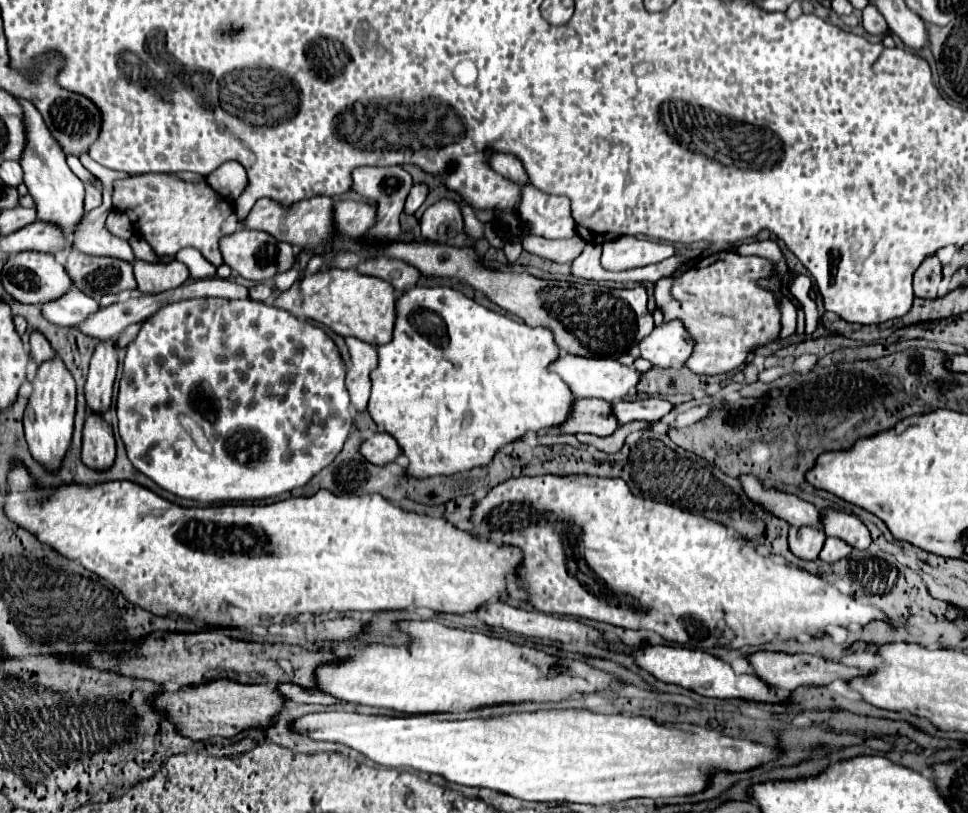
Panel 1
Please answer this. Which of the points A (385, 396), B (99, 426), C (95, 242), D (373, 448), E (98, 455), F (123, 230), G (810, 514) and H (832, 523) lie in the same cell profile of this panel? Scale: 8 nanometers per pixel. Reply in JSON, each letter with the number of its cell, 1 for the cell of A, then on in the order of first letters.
{"A":1,"B":2,"C":3,"D":4,"E":2,"F":5,"G":6,"H":7}

